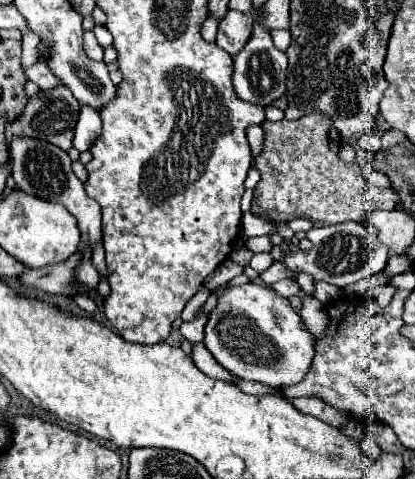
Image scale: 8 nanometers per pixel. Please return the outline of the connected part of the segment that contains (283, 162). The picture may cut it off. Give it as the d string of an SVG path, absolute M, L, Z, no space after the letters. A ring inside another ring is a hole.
M313 112L295 122L265 120L261 128L265 132L265 144L253 164L261 174L261 180L253 190L253 214L277 224L295 218L335 224L349 220L365 222L369 212L397 206L399 198L391 186L377 188L363 178L357 162L349 164L339 160L341 136L321 112Z

